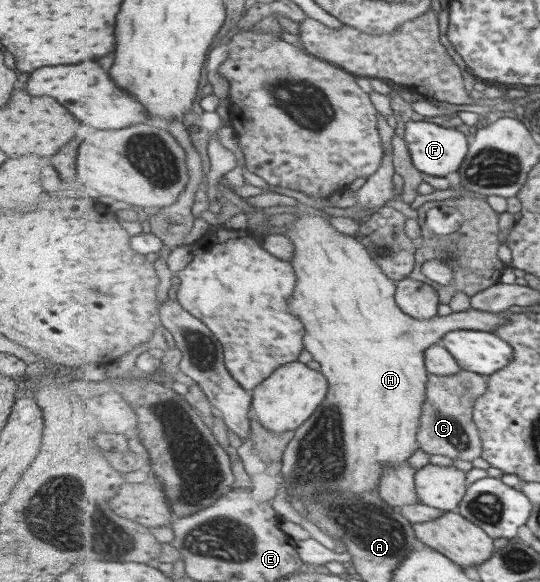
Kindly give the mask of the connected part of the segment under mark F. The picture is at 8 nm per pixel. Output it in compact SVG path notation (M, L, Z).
M407 122L403 137L406 139L416 168L430 176L444 177L450 172L459 171L465 162L467 154L469 154L468 138L466 138L464 132L452 130L452 128L444 128L444 126L438 126L434 122Z

